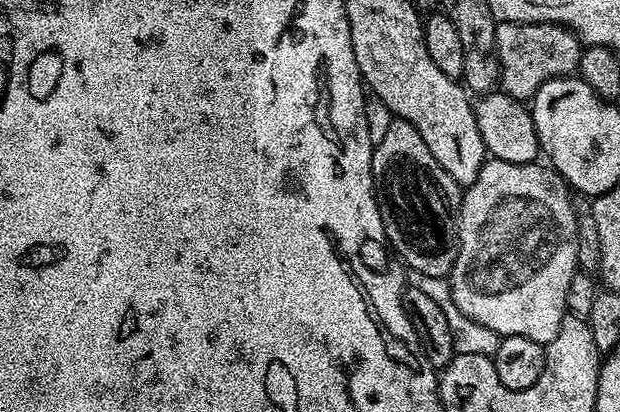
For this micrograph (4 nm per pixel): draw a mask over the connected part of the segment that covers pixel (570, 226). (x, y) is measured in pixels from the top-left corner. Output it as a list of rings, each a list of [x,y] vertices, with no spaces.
[[[491,158],[483,163],[477,180],[462,191],[457,217],[459,219],[459,237],[455,251],[455,263],[449,275],[453,300],[465,316],[469,316],[477,324],[485,328],[493,328],[500,336],[512,334],[513,336],[525,336],[529,340],[537,340],[544,344],[551,342],[553,336],[557,336],[559,325],[562,324],[565,315],[568,313],[566,306],[566,293],[569,289],[570,280],[576,271],[579,270],[577,260],[577,220],[575,219],[575,204],[572,191],[569,189],[563,178],[550,165],[539,166],[538,161],[529,164],[509,164],[505,160]]]

